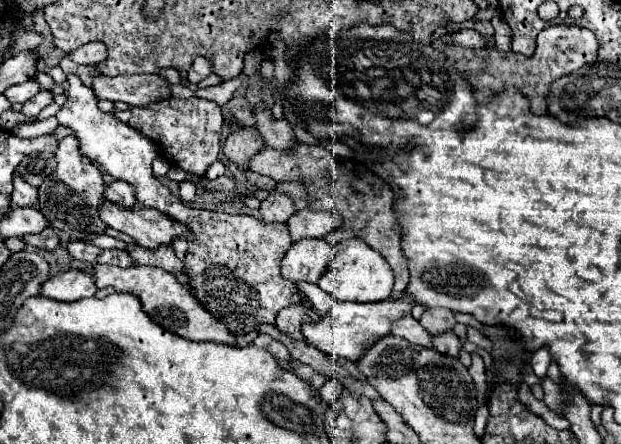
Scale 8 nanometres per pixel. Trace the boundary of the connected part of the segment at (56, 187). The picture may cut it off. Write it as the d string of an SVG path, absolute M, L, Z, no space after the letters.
M66 136L64 140L60 140L56 150L56 160L58 160L56 174L46 178L40 186L38 210L44 214L48 224L64 232L70 242L76 242L76 240L90 242L90 236L104 234L104 230L108 228L98 216L98 210L104 202L104 190L106 190L102 172L96 166L92 166L88 158L82 158L82 154L78 154L78 140L74 136Z

